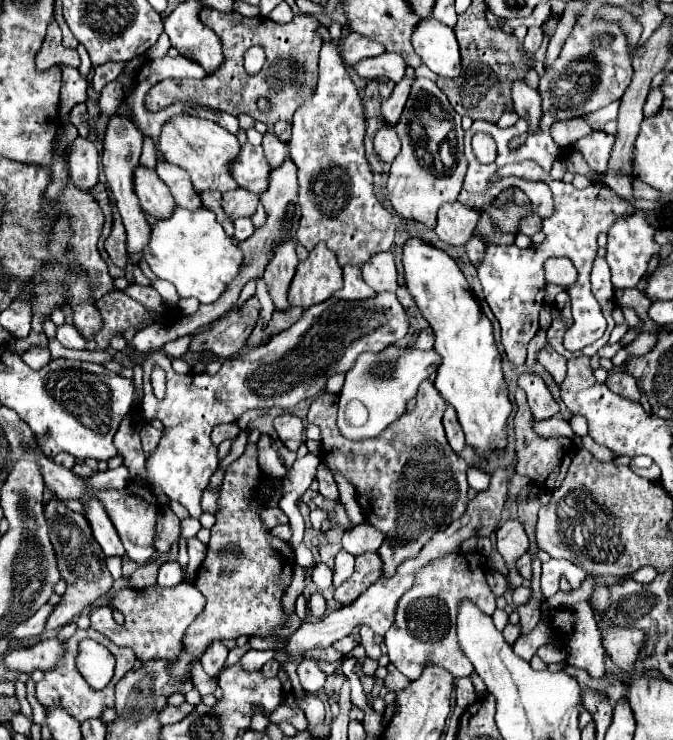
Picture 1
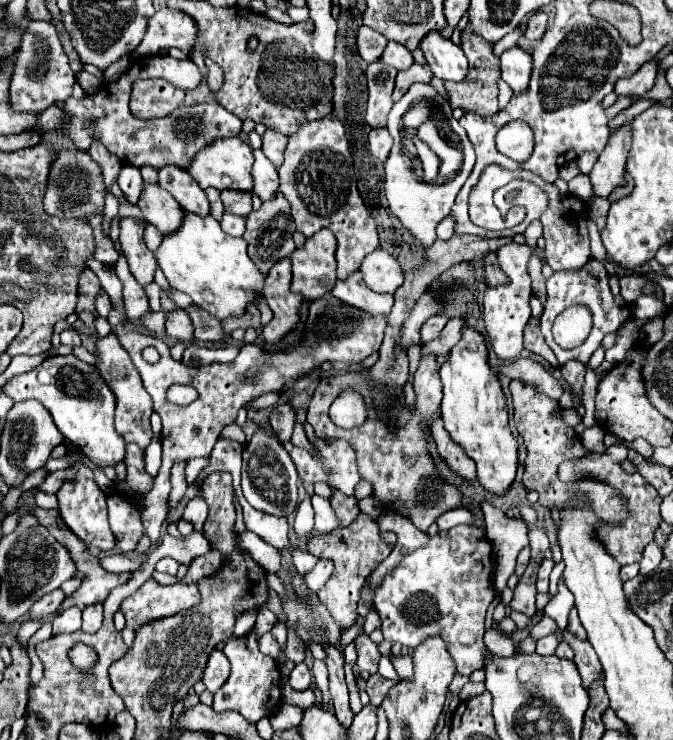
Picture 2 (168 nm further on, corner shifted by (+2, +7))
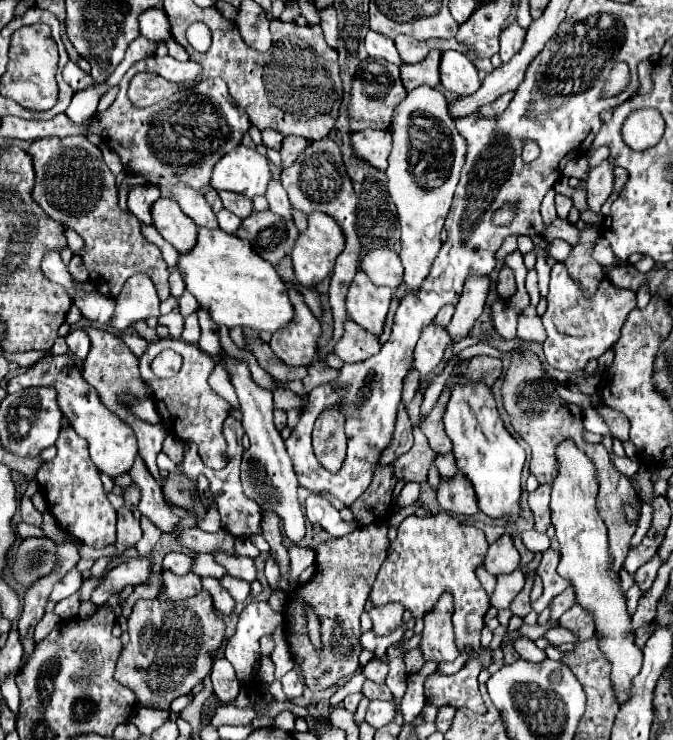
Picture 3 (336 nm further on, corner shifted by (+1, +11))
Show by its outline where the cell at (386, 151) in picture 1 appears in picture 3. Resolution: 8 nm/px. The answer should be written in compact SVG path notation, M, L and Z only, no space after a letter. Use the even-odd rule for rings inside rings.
M360 130L350 136L352 152L356 158L374 166L376 170L386 170L386 160L392 150L392 134L382 130Z

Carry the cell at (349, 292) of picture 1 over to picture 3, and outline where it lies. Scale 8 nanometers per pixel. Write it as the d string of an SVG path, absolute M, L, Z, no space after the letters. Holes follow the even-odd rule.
M358 270L346 298L348 316L364 330L372 332L374 336L380 336L388 316L390 296L392 296L390 288L372 284L366 272Z

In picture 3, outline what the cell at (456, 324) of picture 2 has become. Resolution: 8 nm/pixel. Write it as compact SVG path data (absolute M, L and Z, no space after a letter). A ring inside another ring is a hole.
M470 274L464 282L464 292L460 296L460 302L456 304L456 314L448 326L448 332L452 338L456 336L468 336L474 322L482 314L486 306L486 296L490 292L490 278Z

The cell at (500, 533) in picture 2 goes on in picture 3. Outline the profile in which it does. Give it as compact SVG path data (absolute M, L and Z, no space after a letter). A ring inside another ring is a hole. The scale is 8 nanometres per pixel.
M528 530L528 534L522 534L522 540L524 540L524 546L534 554L550 548L550 538L546 534L536 532L536 530Z

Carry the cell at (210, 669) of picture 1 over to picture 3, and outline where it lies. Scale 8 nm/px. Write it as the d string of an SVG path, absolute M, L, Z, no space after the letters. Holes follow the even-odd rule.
M216 658L210 678L212 678L212 688L216 698L222 700L222 704L232 706L240 692L240 682L232 664L226 658Z

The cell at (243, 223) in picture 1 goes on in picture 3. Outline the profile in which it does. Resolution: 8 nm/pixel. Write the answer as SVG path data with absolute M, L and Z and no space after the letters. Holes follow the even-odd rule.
M220 210L216 216L218 216L218 224L220 224L220 228L222 228L224 232L228 232L228 234L234 234L234 232L238 230L240 222L242 222L238 216L234 216L234 214L228 212L228 210Z

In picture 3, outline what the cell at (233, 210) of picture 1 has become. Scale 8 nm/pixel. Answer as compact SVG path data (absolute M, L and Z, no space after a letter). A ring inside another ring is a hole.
M218 192L226 210L234 212L238 218L246 218L252 212L252 200L236 192Z

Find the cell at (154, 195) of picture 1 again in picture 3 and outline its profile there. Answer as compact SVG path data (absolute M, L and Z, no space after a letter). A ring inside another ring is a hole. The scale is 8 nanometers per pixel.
M156 200L152 208L152 220L160 236L170 242L180 254L186 254L190 252L190 248L194 248L198 226L194 226L194 222L178 208L174 200Z

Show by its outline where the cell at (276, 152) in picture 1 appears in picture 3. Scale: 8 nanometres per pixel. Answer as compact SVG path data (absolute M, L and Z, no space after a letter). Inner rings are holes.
M286 136L280 148L280 156L282 156L282 166L292 166L296 162L296 158L310 146L310 140L306 138L298 138L298 136Z

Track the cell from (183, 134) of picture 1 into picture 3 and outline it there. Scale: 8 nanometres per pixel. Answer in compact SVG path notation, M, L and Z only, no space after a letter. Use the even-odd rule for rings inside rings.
M240 144L214 166L214 178L210 186L216 190L230 190L254 198L266 196L270 180L272 174L268 158L262 156L256 148Z

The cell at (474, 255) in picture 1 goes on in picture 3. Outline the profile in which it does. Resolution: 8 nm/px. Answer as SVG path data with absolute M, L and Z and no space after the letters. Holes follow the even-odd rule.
M502 268L498 274L498 284L496 284L498 296L500 298L510 298L516 292L516 282L514 282L514 274L510 268Z

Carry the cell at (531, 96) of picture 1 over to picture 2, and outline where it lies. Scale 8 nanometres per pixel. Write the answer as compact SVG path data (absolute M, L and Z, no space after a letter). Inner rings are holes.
M521 46L509 48L501 54L503 80L511 86L513 94L527 92L531 80L531 68L533 68L533 60Z

